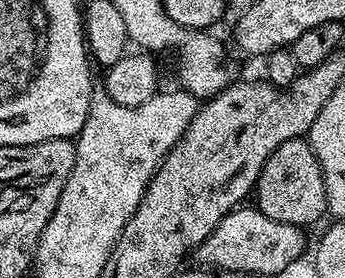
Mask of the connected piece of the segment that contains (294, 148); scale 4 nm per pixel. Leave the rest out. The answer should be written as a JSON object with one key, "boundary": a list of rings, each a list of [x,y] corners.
{"boundary":[[[305,137],[284,140],[264,164],[256,187],[256,209],[264,216],[279,220],[296,220],[297,225],[309,228],[313,222],[327,217],[324,176],[309,141]]]}

